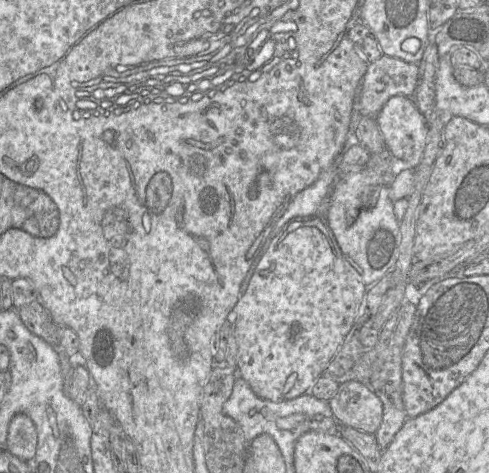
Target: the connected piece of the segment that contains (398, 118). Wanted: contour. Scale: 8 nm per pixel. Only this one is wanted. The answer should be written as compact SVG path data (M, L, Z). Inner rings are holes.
M391 97L376 117L379 131L392 156L404 166L416 168L420 163L429 132L429 122L417 108L413 98Z

